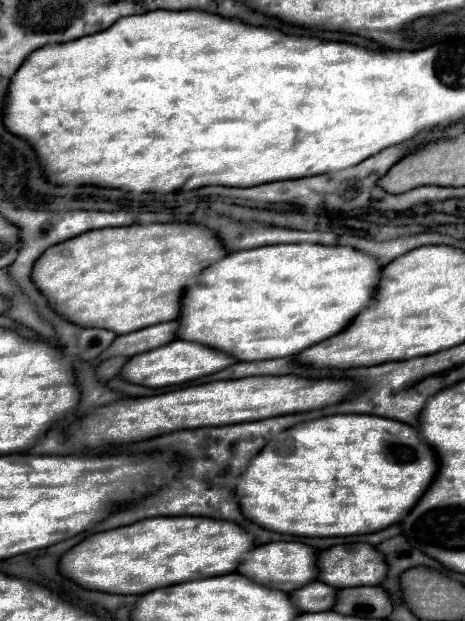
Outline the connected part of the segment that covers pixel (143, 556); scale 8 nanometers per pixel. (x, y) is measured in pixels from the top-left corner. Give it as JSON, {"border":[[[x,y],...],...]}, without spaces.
{"border":[[[198,516],[148,518],[84,538],[60,558],[60,574],[86,590],[144,594],[168,584],[234,572],[252,548],[252,536],[226,520]]]}

